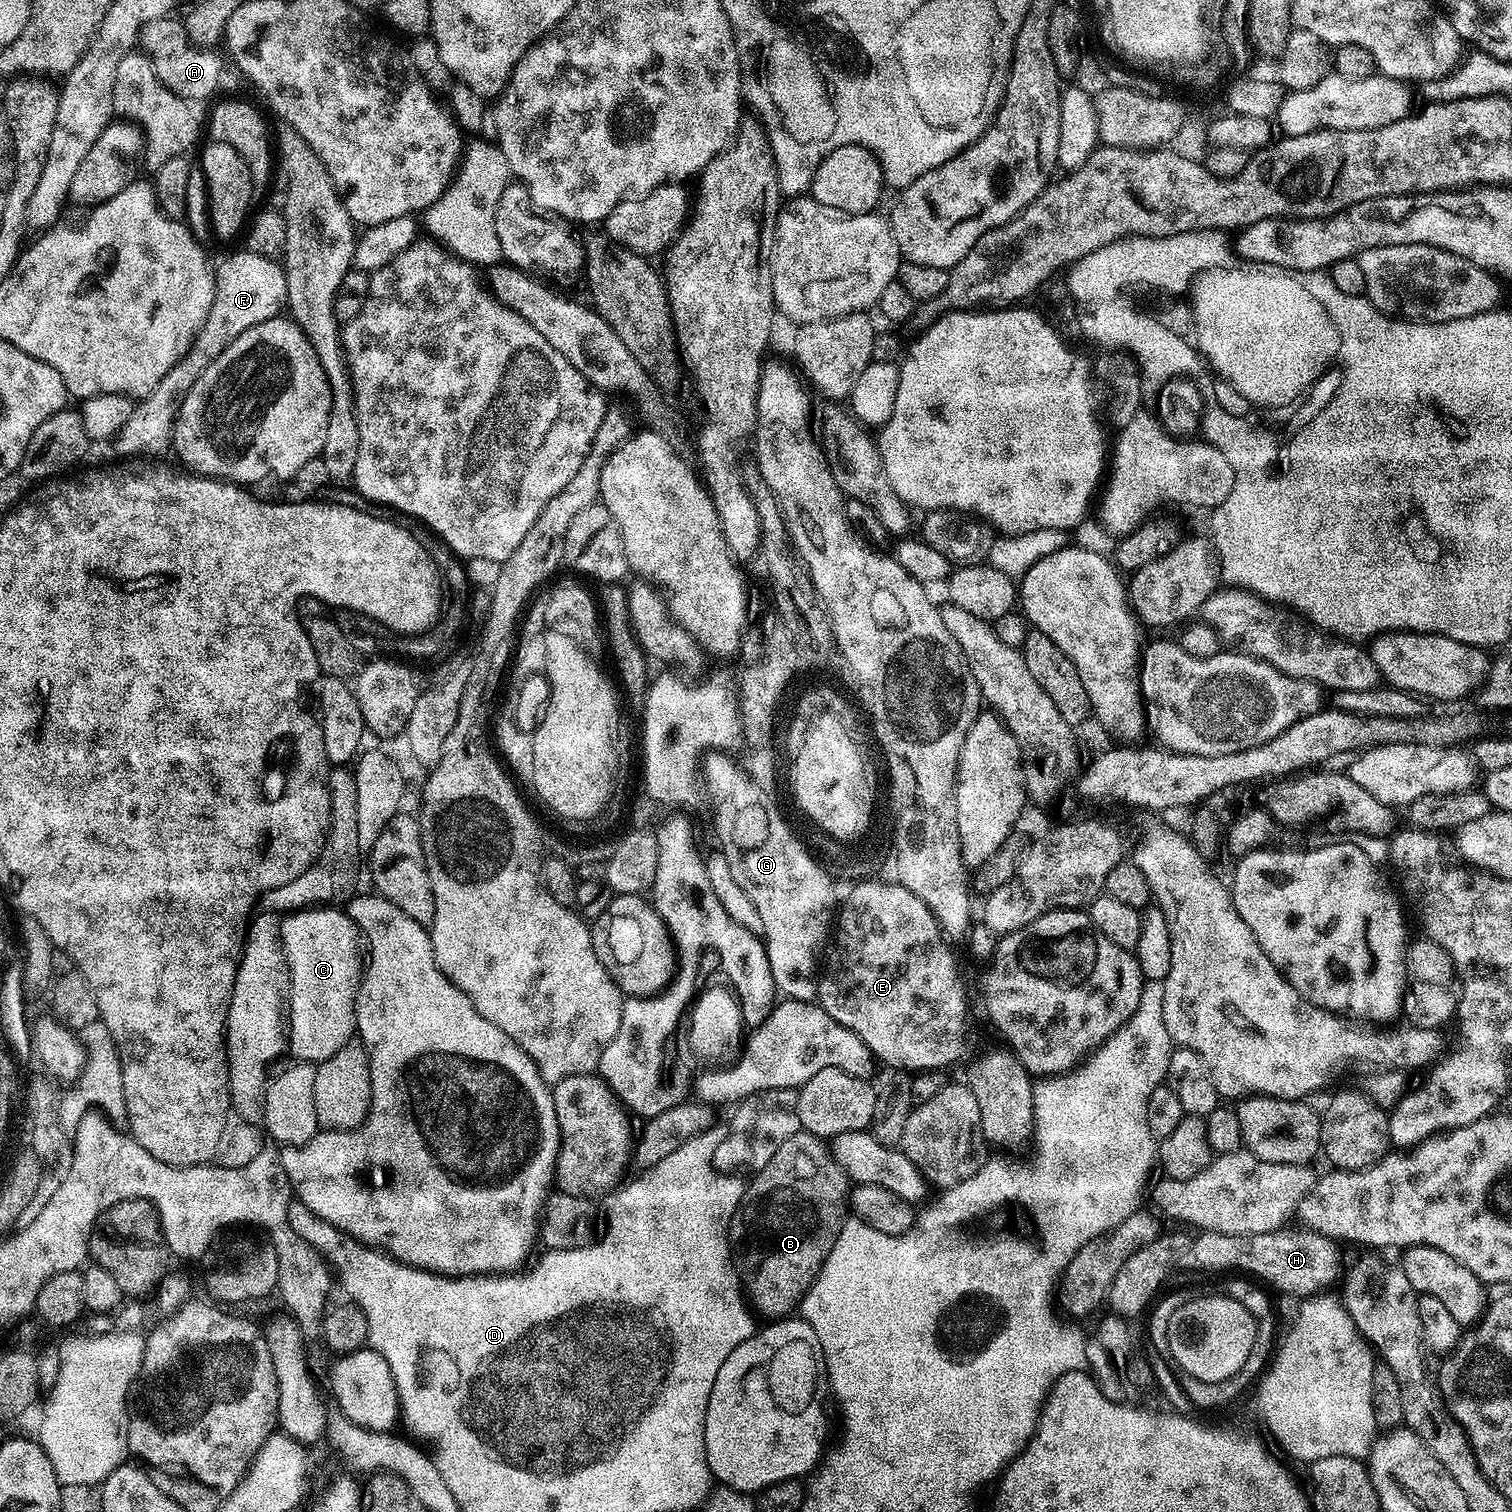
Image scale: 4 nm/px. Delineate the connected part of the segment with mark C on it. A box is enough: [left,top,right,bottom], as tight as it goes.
[280,906,362,1064]

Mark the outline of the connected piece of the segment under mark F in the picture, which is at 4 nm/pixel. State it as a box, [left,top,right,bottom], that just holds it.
[114,250,288,457]

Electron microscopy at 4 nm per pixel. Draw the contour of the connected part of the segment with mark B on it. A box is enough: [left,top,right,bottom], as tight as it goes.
[730,1130,850,1318]

